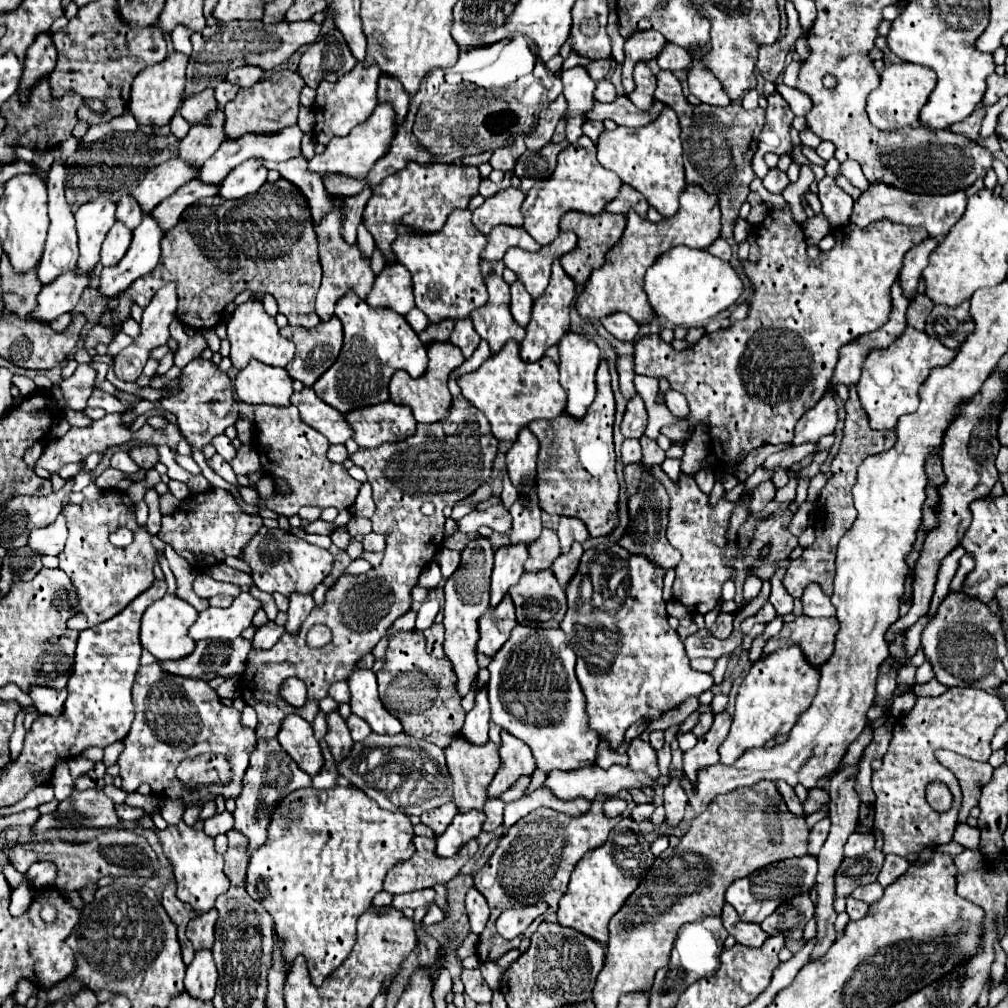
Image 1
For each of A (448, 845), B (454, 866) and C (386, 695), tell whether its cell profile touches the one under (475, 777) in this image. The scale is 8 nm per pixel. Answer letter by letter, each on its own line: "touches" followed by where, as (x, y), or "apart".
A: touches (470, 810)
B: apart
C: touches (451, 742)

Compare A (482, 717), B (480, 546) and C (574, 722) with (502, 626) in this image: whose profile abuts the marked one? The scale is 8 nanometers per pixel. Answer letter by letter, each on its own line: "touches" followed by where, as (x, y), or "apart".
A: apart
B: touches (478, 629)
C: touches (505, 641)

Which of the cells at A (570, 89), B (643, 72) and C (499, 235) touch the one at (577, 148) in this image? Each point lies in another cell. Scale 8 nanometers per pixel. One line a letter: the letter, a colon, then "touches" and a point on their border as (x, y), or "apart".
A: touches (575, 140)
B: apart
C: touches (531, 236)

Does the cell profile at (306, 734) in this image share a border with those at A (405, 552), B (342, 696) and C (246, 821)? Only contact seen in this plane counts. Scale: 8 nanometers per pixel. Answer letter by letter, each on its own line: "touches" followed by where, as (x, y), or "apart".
A: touches (287, 716)
B: apart
C: touches (291, 756)

